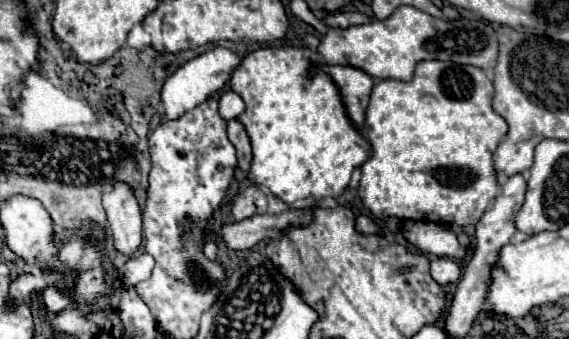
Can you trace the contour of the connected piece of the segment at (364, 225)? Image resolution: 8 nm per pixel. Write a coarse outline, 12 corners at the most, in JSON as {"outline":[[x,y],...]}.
{"outline":[[359,216],[355,228],[361,234],[375,234],[379,226],[367,216]]}

